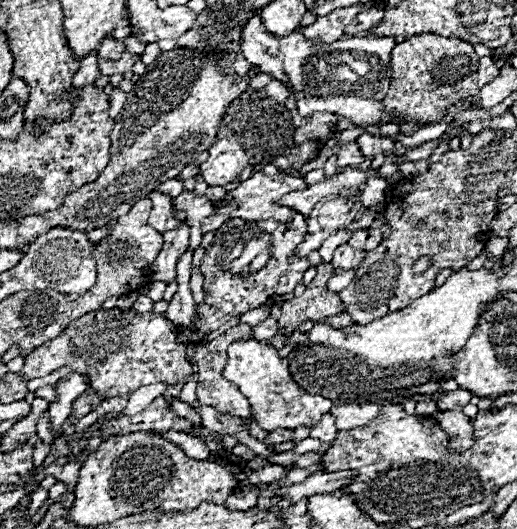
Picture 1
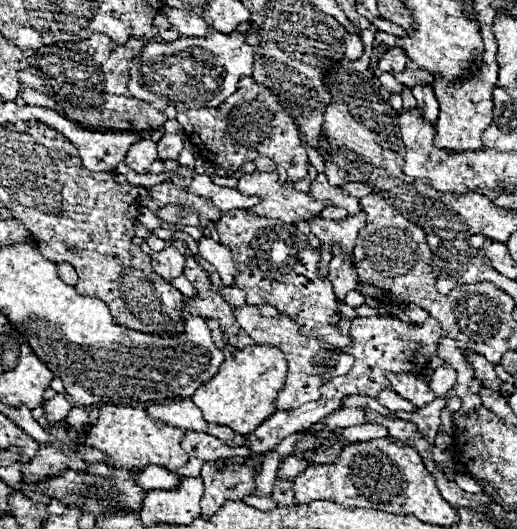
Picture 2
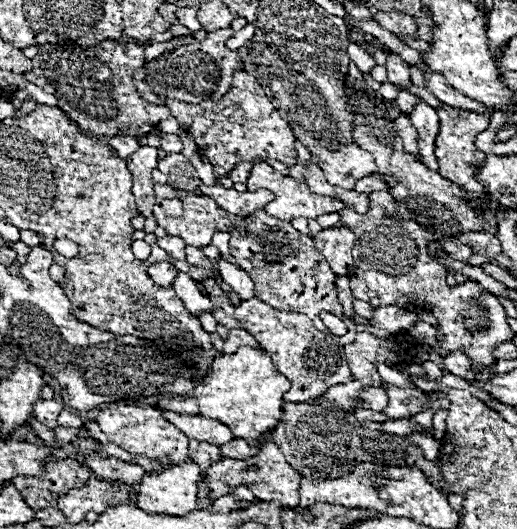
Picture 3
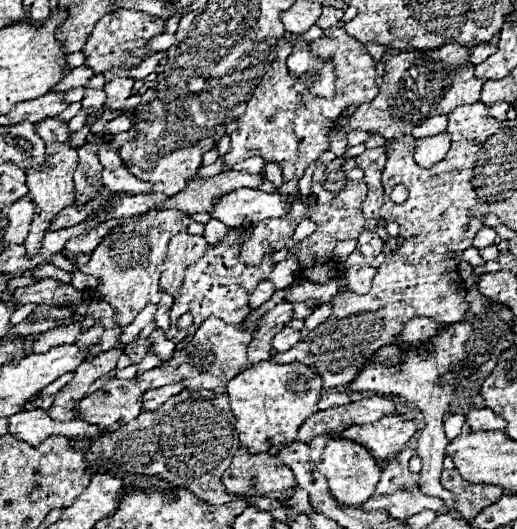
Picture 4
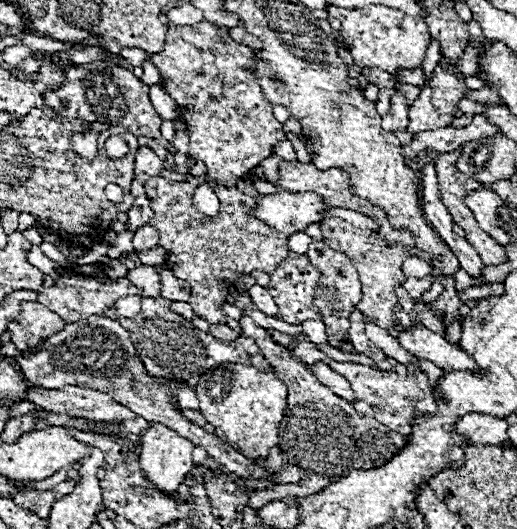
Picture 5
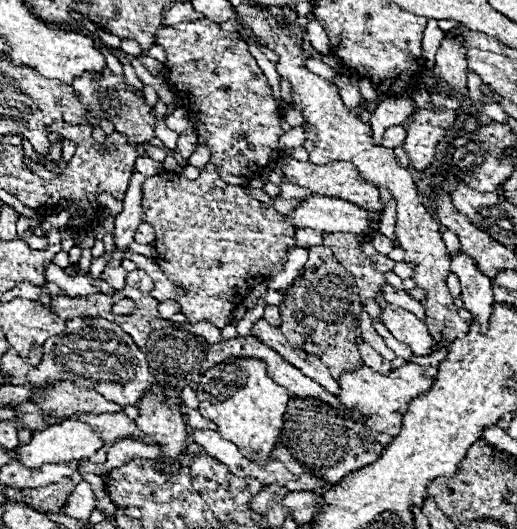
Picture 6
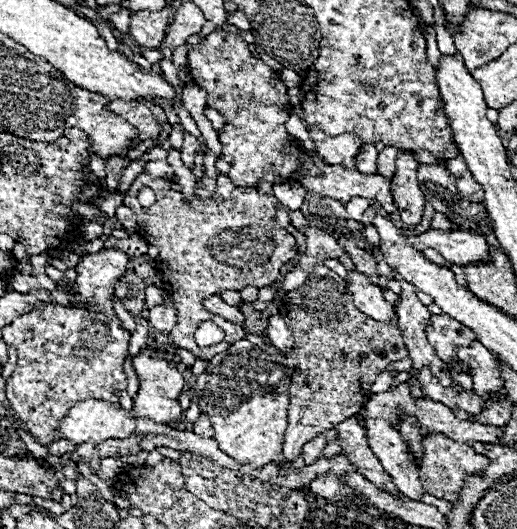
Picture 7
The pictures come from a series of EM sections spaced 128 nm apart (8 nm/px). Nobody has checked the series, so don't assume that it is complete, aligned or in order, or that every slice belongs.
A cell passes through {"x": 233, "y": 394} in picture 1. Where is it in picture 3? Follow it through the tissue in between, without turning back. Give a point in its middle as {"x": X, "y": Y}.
{"x": 313, "y": 361}

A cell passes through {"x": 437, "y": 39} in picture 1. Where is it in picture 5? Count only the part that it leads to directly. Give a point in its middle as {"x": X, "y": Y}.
{"x": 96, "y": 91}

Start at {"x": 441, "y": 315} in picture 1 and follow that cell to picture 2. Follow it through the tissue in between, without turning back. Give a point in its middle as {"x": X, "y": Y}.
{"x": 101, "y": 363}

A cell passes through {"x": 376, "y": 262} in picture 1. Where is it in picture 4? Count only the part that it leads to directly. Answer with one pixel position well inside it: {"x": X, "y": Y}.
{"x": 495, "y": 167}

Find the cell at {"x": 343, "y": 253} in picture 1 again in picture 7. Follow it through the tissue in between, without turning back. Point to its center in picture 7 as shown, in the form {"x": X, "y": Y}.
{"x": 131, "y": 288}

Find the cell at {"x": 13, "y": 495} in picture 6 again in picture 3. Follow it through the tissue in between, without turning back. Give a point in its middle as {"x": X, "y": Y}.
{"x": 61, "y": 475}

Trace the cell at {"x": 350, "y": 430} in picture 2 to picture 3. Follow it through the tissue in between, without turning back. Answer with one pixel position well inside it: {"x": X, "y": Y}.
{"x": 401, "y": 427}

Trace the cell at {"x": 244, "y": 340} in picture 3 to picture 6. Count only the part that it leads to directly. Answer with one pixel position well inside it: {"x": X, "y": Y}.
{"x": 209, "y": 331}

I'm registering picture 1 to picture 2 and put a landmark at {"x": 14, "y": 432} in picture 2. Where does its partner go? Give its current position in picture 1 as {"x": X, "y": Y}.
{"x": 502, "y": 432}

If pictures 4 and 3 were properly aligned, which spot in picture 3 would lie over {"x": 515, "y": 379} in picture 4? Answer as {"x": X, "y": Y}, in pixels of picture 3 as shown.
{"x": 1, "y": 379}

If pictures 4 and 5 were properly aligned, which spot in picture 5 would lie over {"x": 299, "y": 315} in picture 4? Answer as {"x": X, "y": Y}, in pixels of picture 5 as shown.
{"x": 217, "y": 315}

